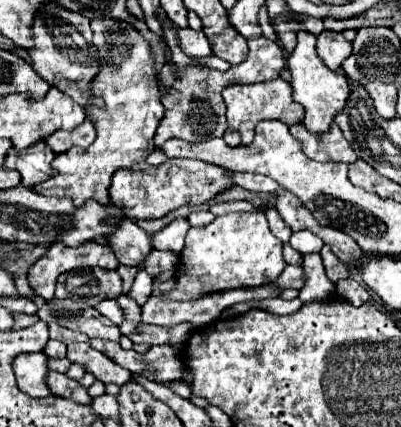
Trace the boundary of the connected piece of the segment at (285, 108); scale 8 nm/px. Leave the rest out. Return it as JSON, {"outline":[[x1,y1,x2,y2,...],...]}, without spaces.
{"outline":[[273,79,263,83,251,83,251,85,229,85,223,91,223,99,227,105,227,129,235,129,241,135,241,145,247,145,253,141,253,129,263,119,277,119,285,125,301,123,303,109,291,99,291,85,285,79]]}

